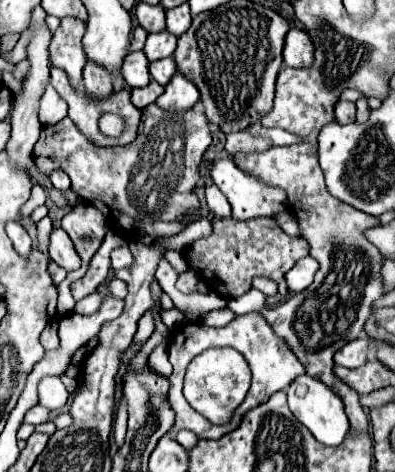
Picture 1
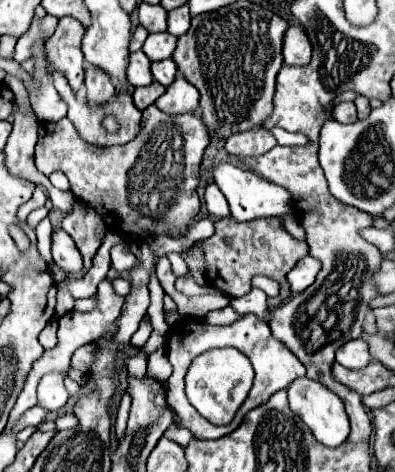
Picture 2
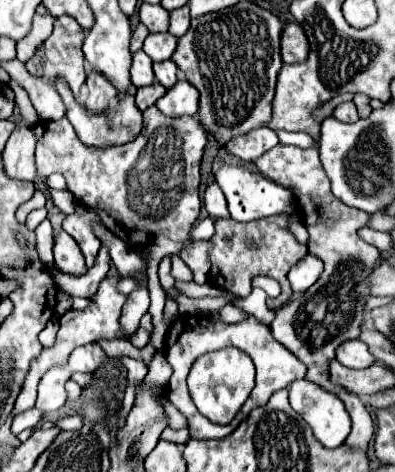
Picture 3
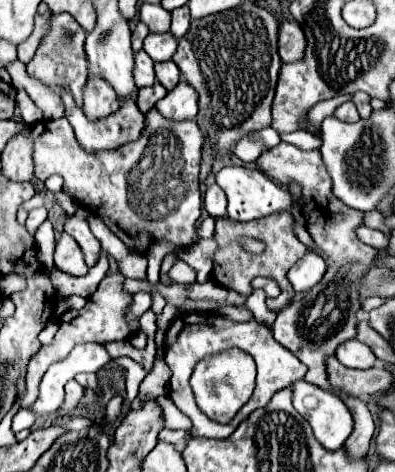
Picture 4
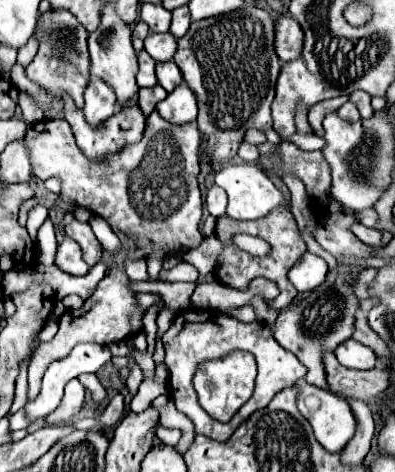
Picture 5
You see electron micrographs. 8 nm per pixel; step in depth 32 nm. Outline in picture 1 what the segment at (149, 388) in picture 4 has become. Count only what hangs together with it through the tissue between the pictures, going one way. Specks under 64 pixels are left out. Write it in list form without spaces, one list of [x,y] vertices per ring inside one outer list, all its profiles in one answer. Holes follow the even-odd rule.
[[[166,338],[164,342],[160,342],[160,344],[152,350],[152,354],[150,354],[150,358],[148,358],[150,368],[156,370],[156,372],[162,374],[162,376],[170,376],[170,374],[172,374],[172,366],[170,366],[170,360],[168,360],[168,344],[170,344],[170,338]]]

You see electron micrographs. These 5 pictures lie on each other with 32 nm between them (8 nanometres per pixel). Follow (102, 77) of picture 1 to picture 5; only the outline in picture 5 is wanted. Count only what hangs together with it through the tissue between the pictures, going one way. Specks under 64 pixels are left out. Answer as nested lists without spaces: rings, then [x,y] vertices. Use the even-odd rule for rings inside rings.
[[[92,76],[88,82],[88,88],[84,92],[84,108],[82,110],[84,110],[86,120],[92,126],[96,126],[114,114],[114,106],[116,106],[116,94],[112,92],[112,88],[104,80]]]

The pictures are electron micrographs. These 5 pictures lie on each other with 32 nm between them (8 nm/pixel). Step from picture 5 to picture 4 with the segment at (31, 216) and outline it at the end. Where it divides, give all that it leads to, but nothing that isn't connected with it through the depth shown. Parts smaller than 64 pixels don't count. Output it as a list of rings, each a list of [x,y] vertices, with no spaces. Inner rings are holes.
[[[40,207],[32,210],[28,214],[28,218],[26,220],[25,226],[27,230],[34,235],[38,226],[47,219],[48,210],[45,207]]]

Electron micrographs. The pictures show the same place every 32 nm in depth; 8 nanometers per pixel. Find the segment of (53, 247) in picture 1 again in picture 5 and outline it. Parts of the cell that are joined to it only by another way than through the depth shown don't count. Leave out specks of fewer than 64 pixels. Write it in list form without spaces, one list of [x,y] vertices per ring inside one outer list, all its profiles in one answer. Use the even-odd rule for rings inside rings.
[[[66,234],[60,240],[58,250],[56,250],[56,266],[60,270],[64,270],[66,274],[72,274],[72,276],[84,276],[88,272],[88,266],[82,258],[80,246]]]

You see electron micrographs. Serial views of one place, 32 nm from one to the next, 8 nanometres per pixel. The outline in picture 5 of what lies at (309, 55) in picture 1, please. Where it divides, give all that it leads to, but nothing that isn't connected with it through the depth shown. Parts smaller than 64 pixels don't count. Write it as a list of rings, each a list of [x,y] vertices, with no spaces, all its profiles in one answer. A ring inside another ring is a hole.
[[[280,18],[276,22],[276,52],[282,62],[296,60],[304,46],[304,34],[294,18]]]

